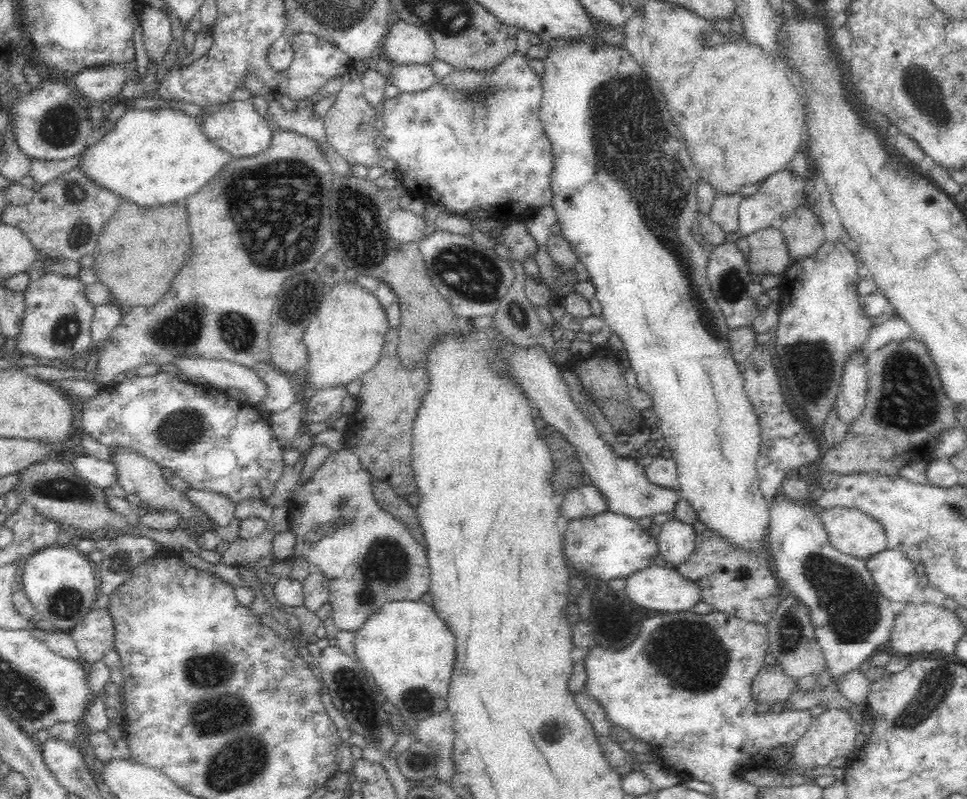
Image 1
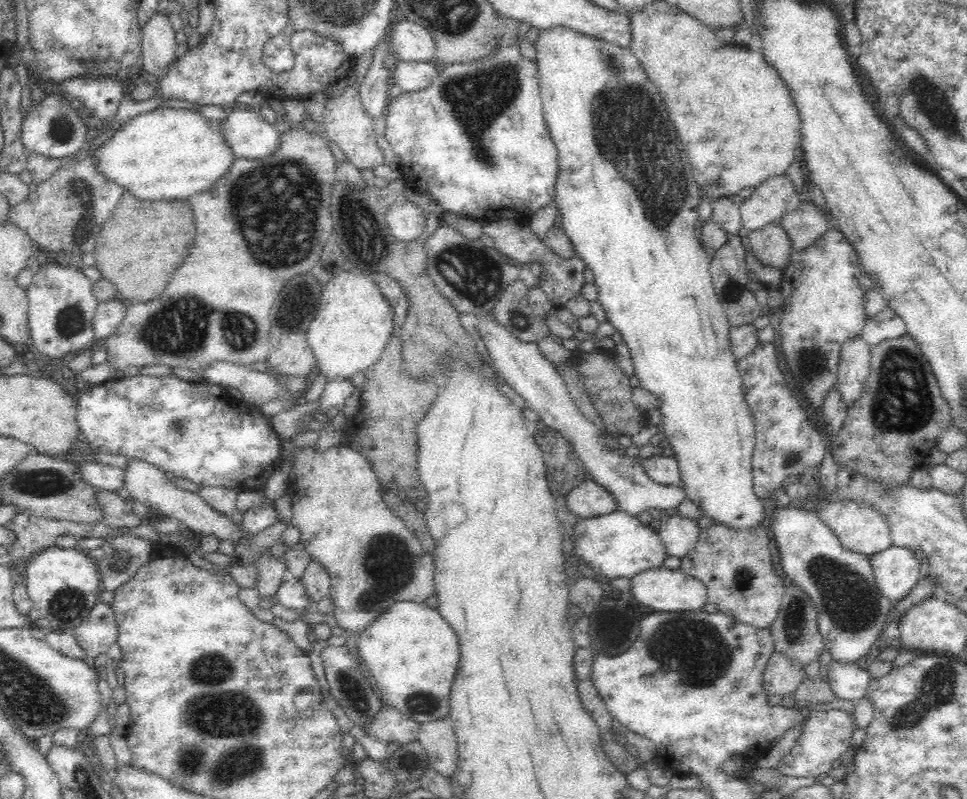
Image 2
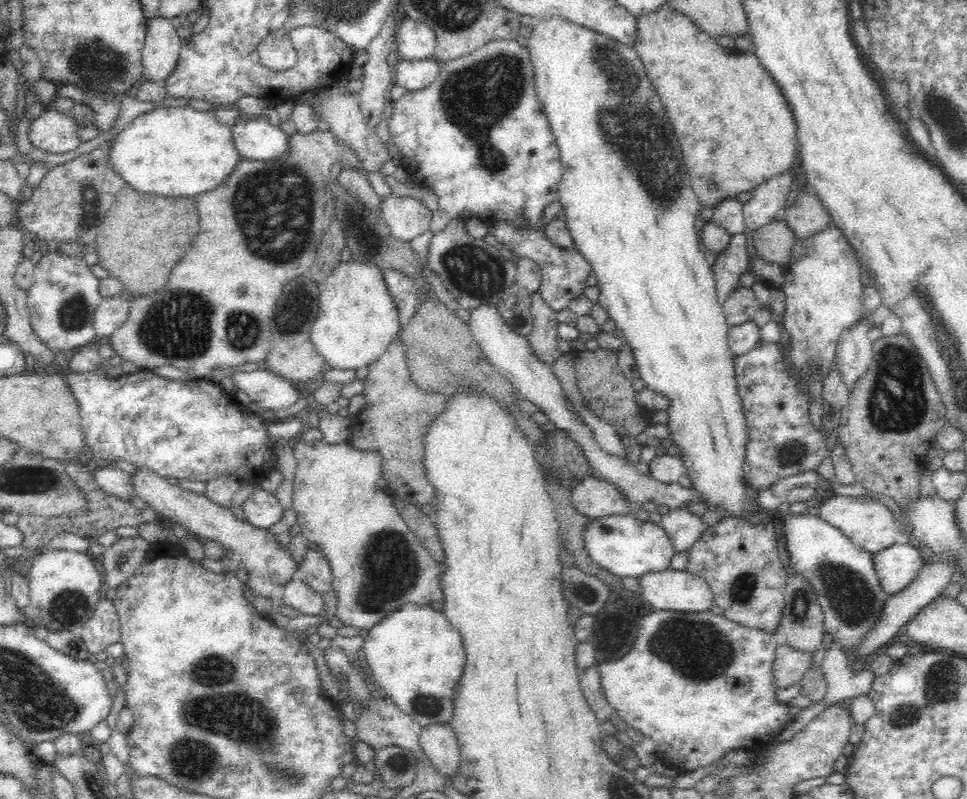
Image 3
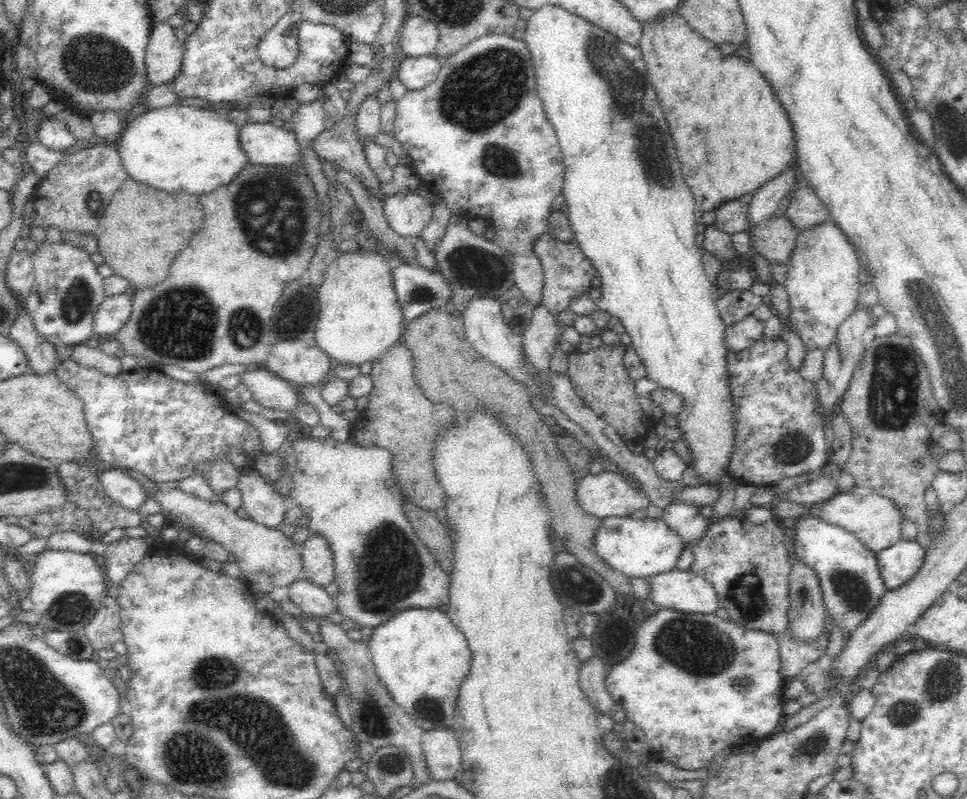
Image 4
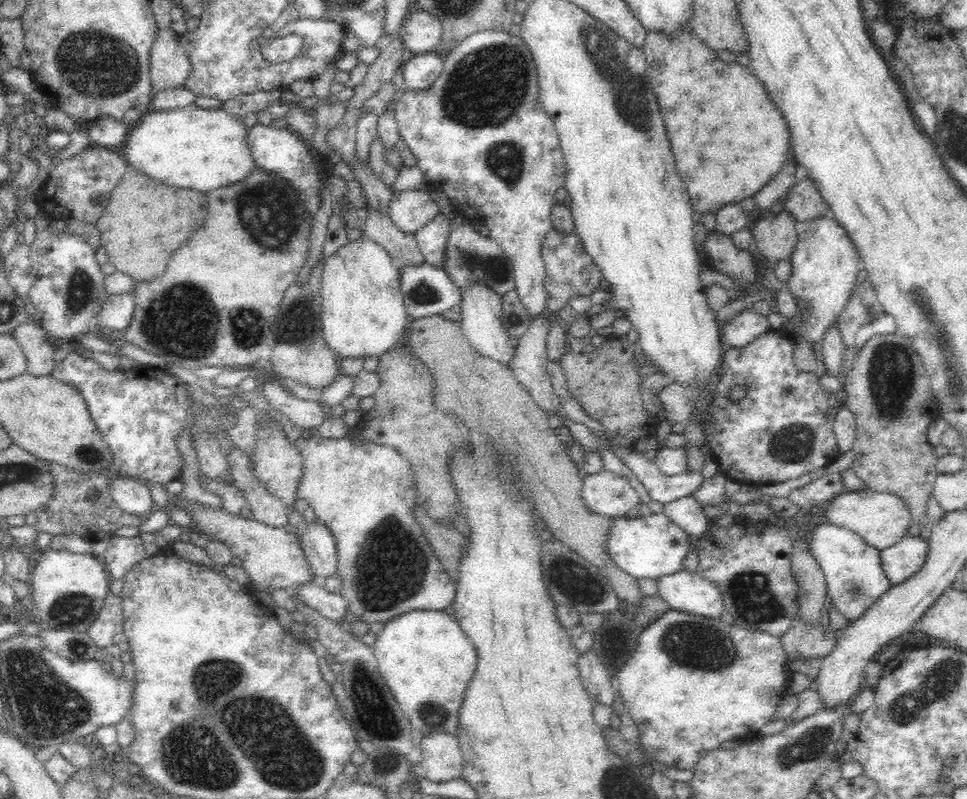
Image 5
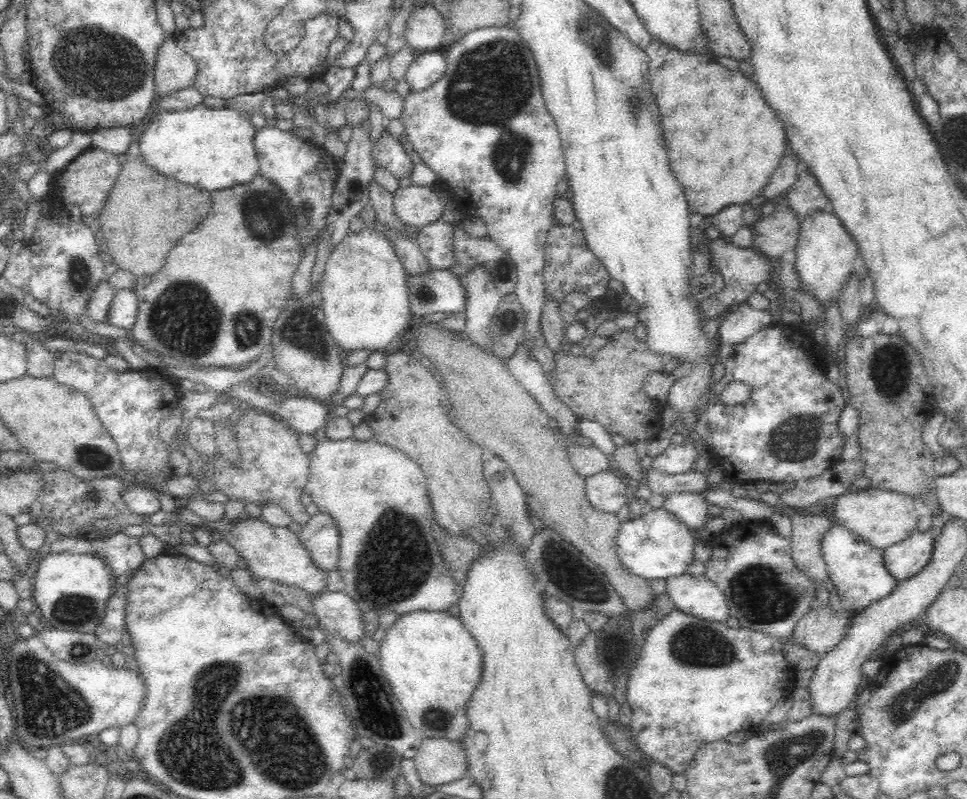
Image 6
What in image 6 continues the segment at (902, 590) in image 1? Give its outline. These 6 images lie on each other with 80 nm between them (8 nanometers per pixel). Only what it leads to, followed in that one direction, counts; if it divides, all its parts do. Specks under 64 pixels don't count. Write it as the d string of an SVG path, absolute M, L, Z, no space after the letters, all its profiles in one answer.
M914 531L908 538L893 544L884 551L884 565L899 581L910 579L930 562L934 551L936 532Z

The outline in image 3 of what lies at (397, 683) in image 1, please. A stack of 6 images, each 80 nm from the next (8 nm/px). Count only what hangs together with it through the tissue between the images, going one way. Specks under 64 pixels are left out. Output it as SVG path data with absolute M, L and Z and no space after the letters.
M406 604L390 616L386 616L380 624L368 629L362 650L368 666L374 673L376 684L389 695L399 710L408 714L423 728L431 725L449 725L453 718L458 680L462 678L466 666L466 650L460 632L452 626L442 611Z

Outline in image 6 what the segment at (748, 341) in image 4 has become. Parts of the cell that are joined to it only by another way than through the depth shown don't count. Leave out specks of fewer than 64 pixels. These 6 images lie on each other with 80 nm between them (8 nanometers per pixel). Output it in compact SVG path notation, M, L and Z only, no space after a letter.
M744 301L726 312L726 318L717 332L717 341L740 344L740 341L768 326L771 323L770 316L769 310L754 308Z

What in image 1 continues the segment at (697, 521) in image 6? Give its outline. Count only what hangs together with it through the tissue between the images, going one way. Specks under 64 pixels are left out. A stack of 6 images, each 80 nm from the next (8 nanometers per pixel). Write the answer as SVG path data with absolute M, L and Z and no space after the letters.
M674 517L660 525L657 535L659 554L676 566L686 560L695 549L696 530L692 524L686 524Z

